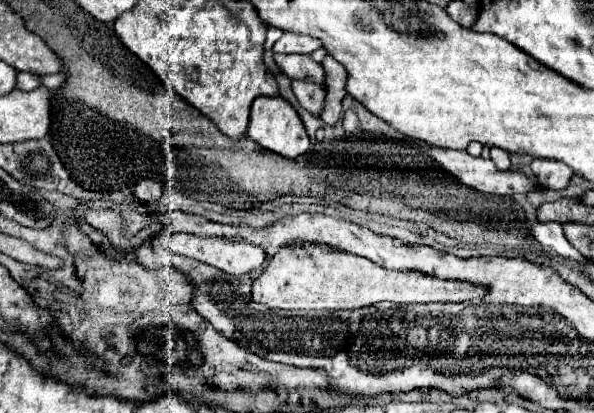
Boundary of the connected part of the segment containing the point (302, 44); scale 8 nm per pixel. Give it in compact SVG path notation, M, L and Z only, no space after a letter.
M288 32L280 40L276 40L272 50L278 54L312 54L318 48L322 48L322 44L316 38Z

